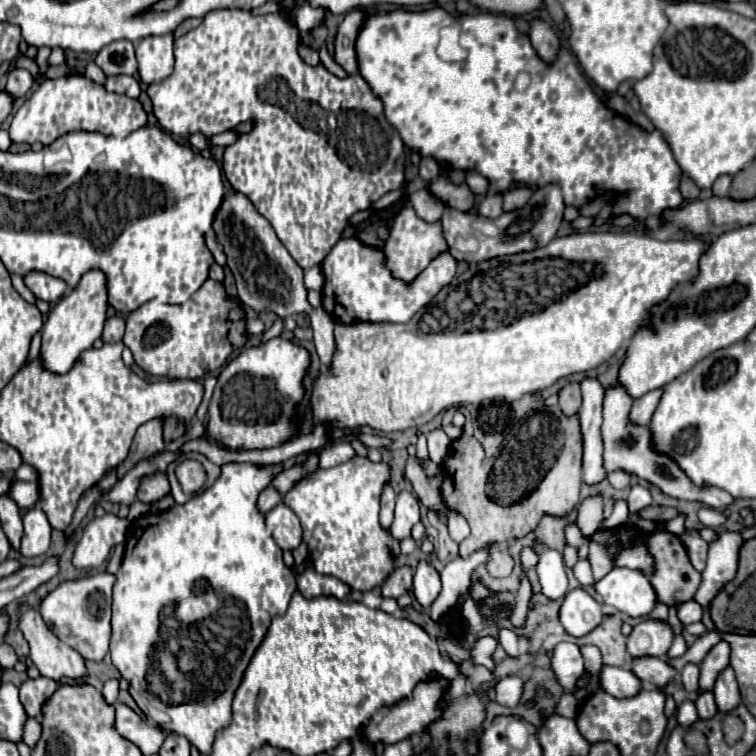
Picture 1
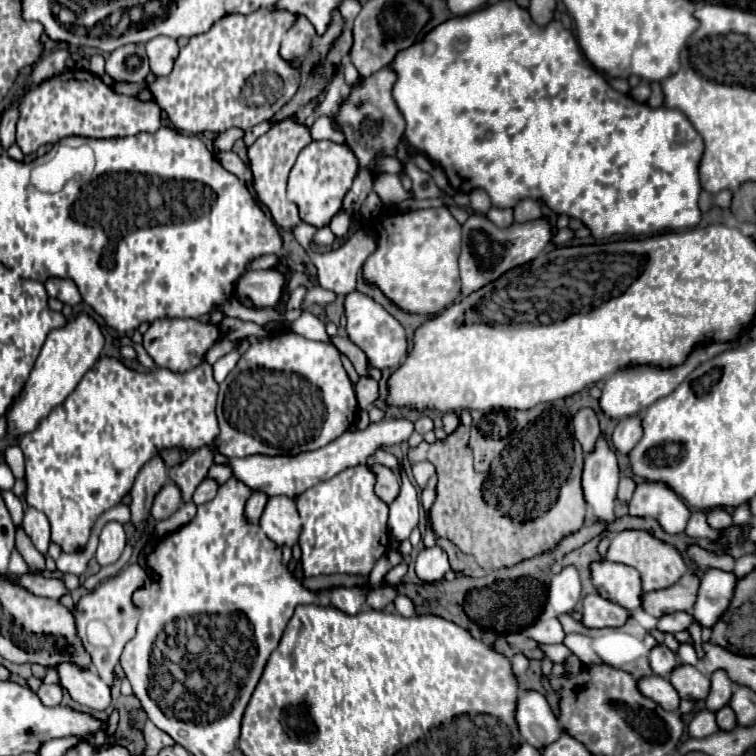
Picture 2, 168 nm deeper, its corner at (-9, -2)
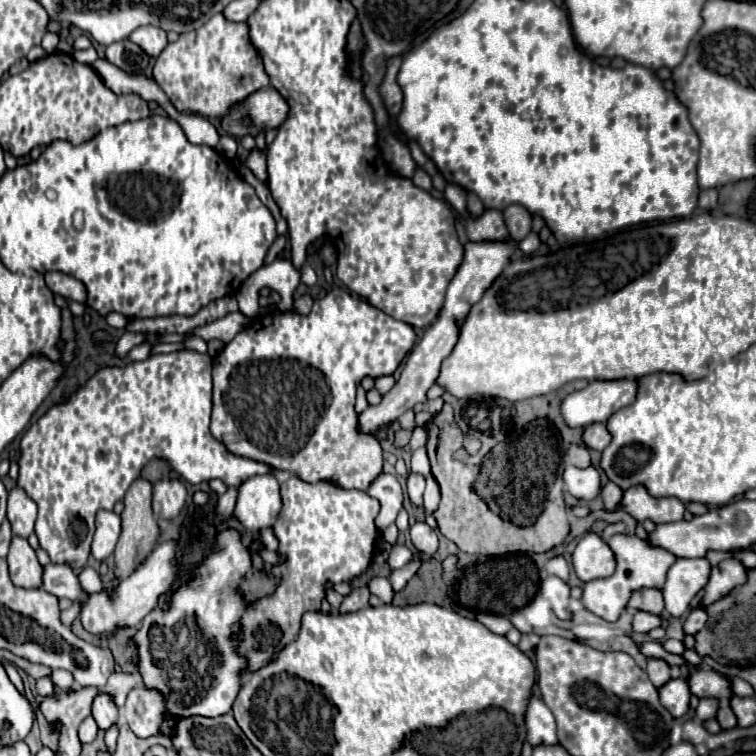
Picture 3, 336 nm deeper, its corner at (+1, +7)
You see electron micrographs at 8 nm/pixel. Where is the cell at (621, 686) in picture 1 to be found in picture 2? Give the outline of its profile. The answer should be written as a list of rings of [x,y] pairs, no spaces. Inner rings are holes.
[[[642,676],[636,680],[636,686],[646,698],[654,700],[662,708],[666,708],[670,712],[678,710],[680,698],[678,698],[678,692],[668,682],[668,678],[664,678],[664,676]]]

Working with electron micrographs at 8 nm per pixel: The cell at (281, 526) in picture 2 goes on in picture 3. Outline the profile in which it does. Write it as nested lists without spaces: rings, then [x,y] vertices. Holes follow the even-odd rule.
[[[254,475],[238,487],[234,517],[246,531],[270,527],[280,513],[280,487],[274,475]]]

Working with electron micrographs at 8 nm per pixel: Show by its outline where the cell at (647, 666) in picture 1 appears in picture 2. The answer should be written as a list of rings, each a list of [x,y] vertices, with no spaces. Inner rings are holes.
[[[686,664],[676,666],[670,672],[668,682],[684,700],[704,700],[710,690],[710,678],[702,674],[702,670],[694,666],[686,666]]]

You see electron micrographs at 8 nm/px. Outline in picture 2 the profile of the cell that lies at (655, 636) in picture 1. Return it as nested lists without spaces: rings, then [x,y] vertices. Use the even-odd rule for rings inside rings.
[[[658,642],[652,650],[650,650],[650,668],[656,676],[664,676],[668,678],[668,674],[672,672],[672,668],[678,664],[678,656],[662,642]]]

